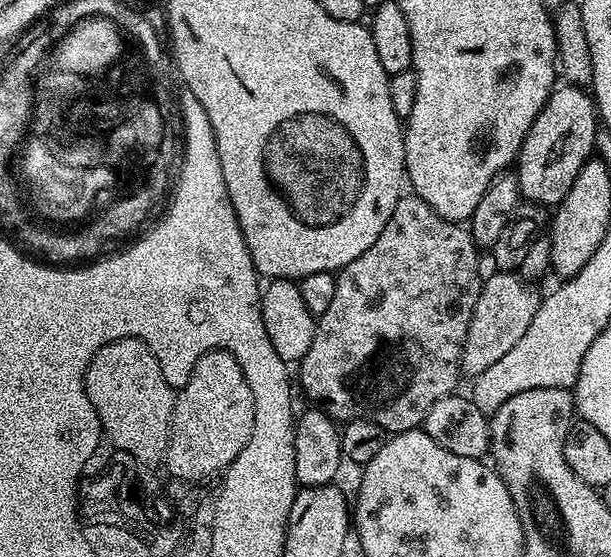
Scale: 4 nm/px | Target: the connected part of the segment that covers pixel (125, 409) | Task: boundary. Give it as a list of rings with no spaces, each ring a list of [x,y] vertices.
[[[139,339],[124,340],[102,350],[88,373],[92,406],[102,414],[103,421],[134,426],[140,424],[138,420],[144,420],[146,416],[162,416],[160,410],[173,409],[175,389],[171,383],[162,382],[158,366],[155,366],[154,359]]]

